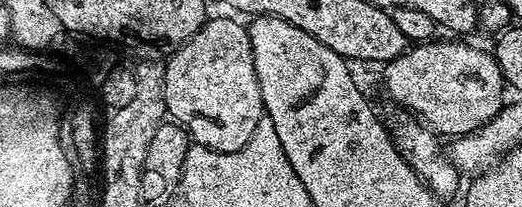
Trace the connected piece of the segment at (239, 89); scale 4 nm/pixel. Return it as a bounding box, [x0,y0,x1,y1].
[162,18,264,153]

